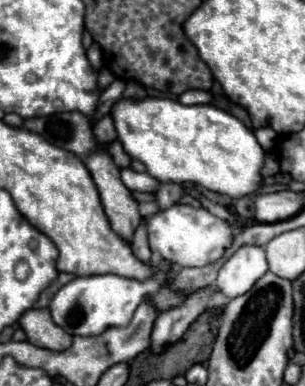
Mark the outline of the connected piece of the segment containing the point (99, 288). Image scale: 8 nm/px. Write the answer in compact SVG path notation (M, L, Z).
M159 262L153 268L157 270L157 276L145 282L139 282L133 278L121 278L117 274L73 278L63 288L59 288L59 292L51 298L49 312L51 312L53 322L61 326L65 332L69 332L71 336L93 336L93 334L105 332L111 326L129 324L135 308L143 302L143 298L161 288L165 280L165 272L171 270L171 264Z

